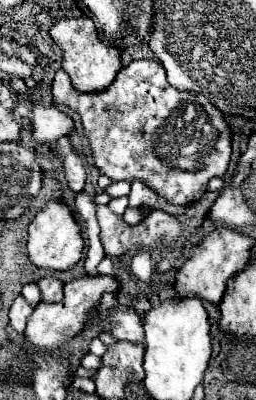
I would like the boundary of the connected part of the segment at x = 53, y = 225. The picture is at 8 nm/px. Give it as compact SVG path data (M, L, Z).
M49 201L37 215L35 219L29 223L29 241L27 241L27 249L29 249L29 259L37 265L37 267L49 267L49 269L57 269L57 271L67 271L73 265L79 263L81 255L83 255L83 237L81 237L81 227L75 221L75 215L71 213L71 209L61 203L61 201Z

